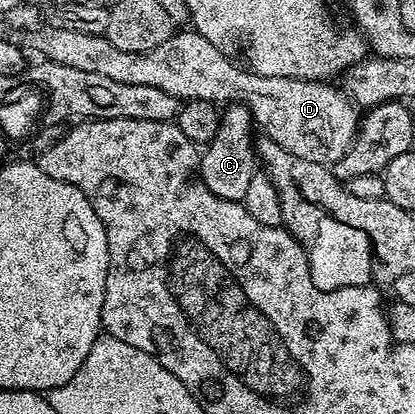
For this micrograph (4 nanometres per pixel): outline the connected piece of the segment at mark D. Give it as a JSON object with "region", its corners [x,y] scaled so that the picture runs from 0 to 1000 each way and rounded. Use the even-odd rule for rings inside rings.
{"region":[[[113,58],[99,60],[87,80],[67,89],[65,116],[92,123],[96,138],[123,145],[135,155],[169,159],[212,176],[236,176],[272,196],[313,205],[354,205],[381,210],[381,220],[400,220],[400,229],[419,229],[429,239],[496,239],[523,249],[590,249],[607,268],[607,283],[634,329],[648,331],[689,365],[718,374],[718,384],[747,384],[747,394],[800,401],[807,389],[824,384],[834,365],[846,357],[863,324],[860,256],[839,225],[810,217],[807,203],[790,196],[740,196],[718,186],[672,186],[670,181],[631,181],[610,176],[595,164],[576,167],[554,140],[540,138],[530,109],[506,104],[484,80],[451,75],[453,80],[417,77],[400,104],[371,114],[352,126],[292,123],[265,104],[255,87],[212,85],[188,65],[135,68]]]}

